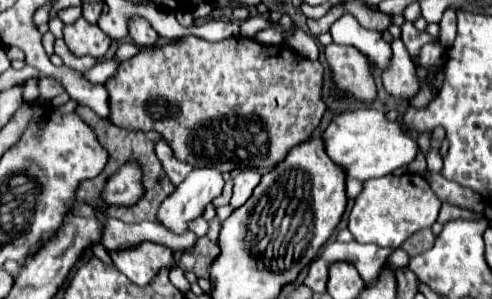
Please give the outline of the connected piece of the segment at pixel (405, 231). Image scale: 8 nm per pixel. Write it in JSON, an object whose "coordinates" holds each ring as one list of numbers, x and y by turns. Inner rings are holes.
{"coordinates":[[404,173,400,177,386,175,364,181,364,191,356,197,348,229,358,243,374,243,380,247,400,247,412,233,432,227,440,211,440,199,422,175]]}

